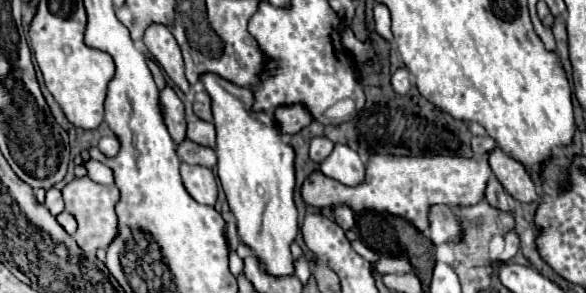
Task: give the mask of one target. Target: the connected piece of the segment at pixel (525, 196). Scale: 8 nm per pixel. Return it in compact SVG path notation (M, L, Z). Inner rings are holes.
M495 148L489 154L489 166L491 166L495 178L507 190L507 194L511 194L515 200L535 202L539 198L533 178L527 172L527 168L521 162L517 162L515 158L511 158L509 154L505 154L501 148Z

